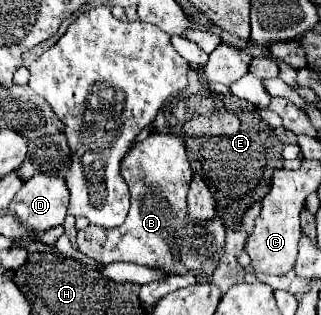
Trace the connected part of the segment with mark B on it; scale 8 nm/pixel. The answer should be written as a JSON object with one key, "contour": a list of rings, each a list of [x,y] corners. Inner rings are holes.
{"contour":[[[165,133],[149,135],[127,153],[121,163],[121,175],[131,189],[131,209],[125,223],[113,229],[99,225],[85,227],[77,235],[79,251],[101,263],[131,261],[159,267],[167,275],[211,275],[225,243],[225,227],[217,223],[217,229],[185,229],[187,191],[193,171],[187,161],[183,139]]]}

